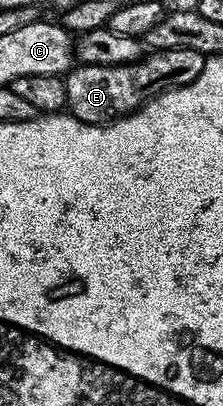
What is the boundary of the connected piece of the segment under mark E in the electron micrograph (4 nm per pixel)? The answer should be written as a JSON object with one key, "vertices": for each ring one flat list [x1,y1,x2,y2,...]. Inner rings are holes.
{"vertices":[[162,50,149,51,133,64,119,64,109,68,73,67,64,76,67,111,87,124,110,124,121,116,138,111,147,100,194,82,198,74,202,74,205,59,202,54,198,54,198,50]]}

